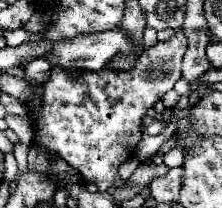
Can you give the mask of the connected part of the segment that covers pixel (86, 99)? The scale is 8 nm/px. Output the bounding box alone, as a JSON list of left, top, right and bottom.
[29,31,187,191]

